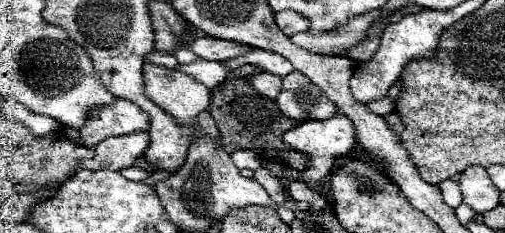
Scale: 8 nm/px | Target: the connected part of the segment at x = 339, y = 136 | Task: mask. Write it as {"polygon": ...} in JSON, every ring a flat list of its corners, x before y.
{"polygon":[[334,116,330,120,320,120,320,122,302,122,302,124,294,126,292,130,288,130,282,136,282,142,288,144,290,148,294,148,296,152,308,156,308,164,302,170,298,170,298,168,292,168,290,164,286,164,284,160,278,160,276,164,266,166,272,172,272,176,276,176,278,180,286,180,288,184,294,180,304,182,310,190,324,194,324,178,328,174,332,174,336,158,350,154,356,148,356,128,348,116]]}

